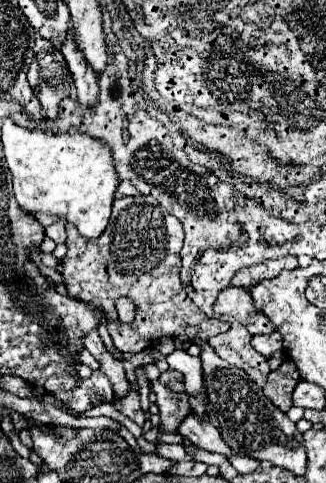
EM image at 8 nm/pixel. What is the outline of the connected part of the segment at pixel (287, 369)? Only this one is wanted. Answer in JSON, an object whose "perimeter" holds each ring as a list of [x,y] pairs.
{"perimeter":[[[285,358],[283,364],[275,372],[269,374],[263,392],[269,396],[269,400],[281,412],[287,412],[293,406],[291,394],[293,394],[293,388],[297,386],[299,380],[301,380],[301,376],[299,376],[299,370],[297,370],[295,362],[291,358]]]}

